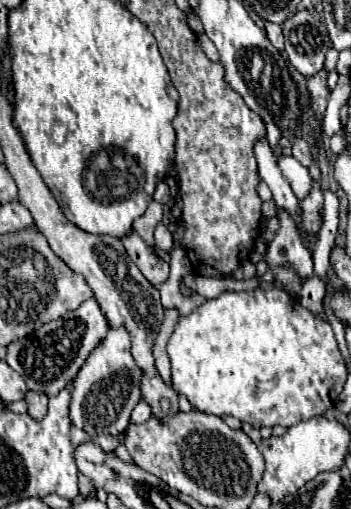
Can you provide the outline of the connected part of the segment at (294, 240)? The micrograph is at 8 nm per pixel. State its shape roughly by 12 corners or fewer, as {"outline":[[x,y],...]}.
{"outline":[[276,207],[280,227],[266,251],[268,267],[290,263],[312,275],[294,217]]}

